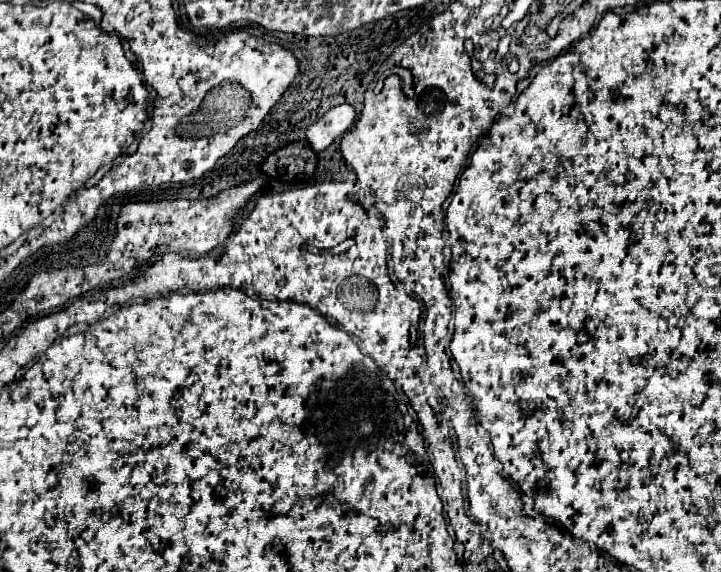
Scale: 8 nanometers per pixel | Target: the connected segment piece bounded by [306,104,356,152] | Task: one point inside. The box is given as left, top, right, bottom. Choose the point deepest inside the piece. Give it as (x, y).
(335, 122)

